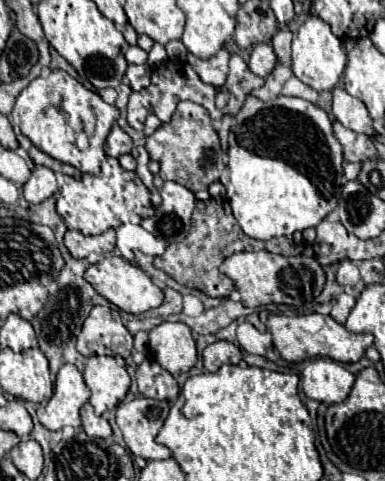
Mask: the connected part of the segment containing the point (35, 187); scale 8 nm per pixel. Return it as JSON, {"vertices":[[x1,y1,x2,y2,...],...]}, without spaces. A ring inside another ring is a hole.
{"vertices":[[36,166,32,170,30,180,24,184,24,198,30,204,40,204,44,200,48,200,50,196,54,196,58,192,58,184,56,184,56,176,50,168,46,166]]}

